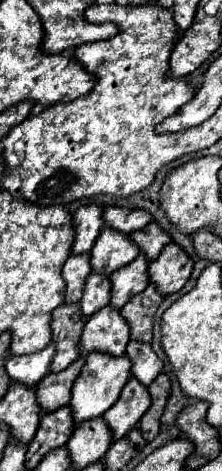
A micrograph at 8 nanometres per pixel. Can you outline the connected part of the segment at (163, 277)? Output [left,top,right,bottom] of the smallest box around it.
[150,242,192,296]

